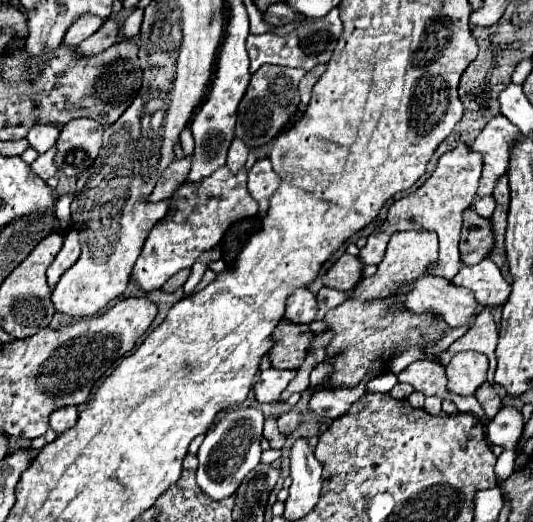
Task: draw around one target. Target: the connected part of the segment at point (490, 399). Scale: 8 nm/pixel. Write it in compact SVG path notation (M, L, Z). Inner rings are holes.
M484 382L484 384L476 390L474 396L476 396L476 400L480 402L480 406L482 406L484 414L488 416L488 420L492 420L492 418L498 414L498 410L502 408L502 400L500 400L496 388L494 388L492 384L488 384L488 382Z

